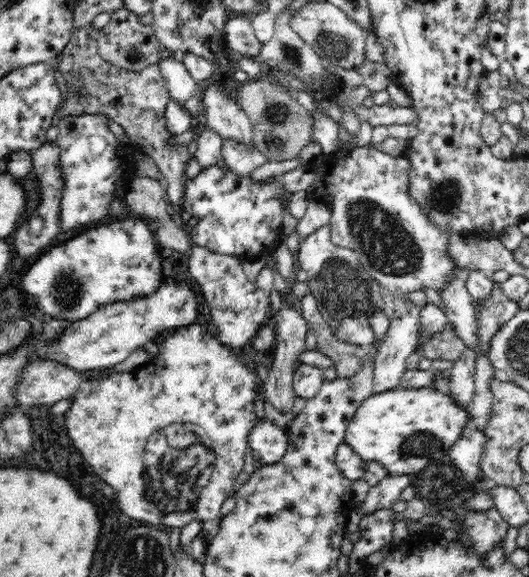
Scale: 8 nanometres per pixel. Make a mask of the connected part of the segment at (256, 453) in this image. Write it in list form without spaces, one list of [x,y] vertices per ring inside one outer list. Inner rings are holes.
[[[259,419],[249,434],[247,443],[249,450],[245,455],[244,469],[233,483],[234,495],[241,490],[255,471],[283,459],[288,447],[287,431],[267,419]]]

